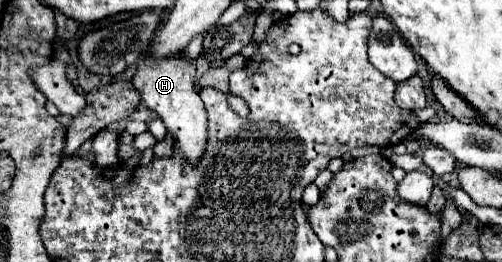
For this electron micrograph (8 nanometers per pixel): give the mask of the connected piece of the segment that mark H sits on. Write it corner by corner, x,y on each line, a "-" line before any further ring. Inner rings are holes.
185,53
175,55
171,61
151,61
143,57
137,61
133,85
141,93
141,101
163,119
167,131
175,133
175,145
181,147
187,161
197,163
207,143
207,115
201,97
195,91
195,63
185,61

